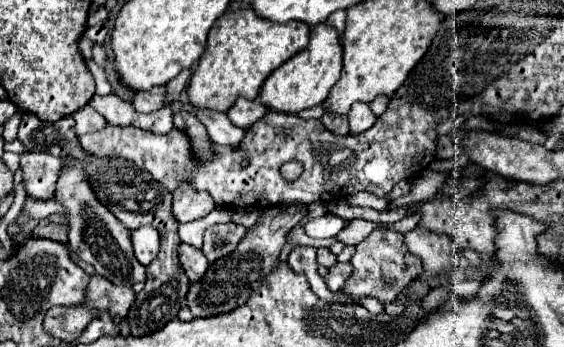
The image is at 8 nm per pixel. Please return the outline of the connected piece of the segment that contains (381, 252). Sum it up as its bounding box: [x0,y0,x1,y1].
[338,230,420,304]

